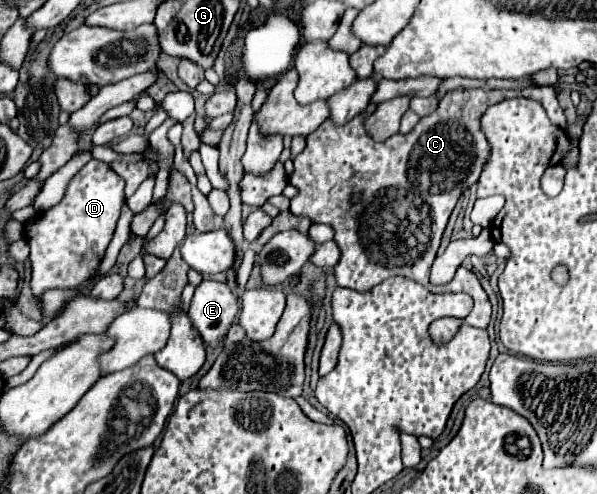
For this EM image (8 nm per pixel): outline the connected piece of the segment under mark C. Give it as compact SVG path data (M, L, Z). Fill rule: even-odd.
M526 87L520 91L454 89L440 99L434 113L422 117L406 135L396 133L384 143L372 141L364 128L365 118L376 109L376 104L370 102L365 111L346 125L324 121L308 135L306 149L294 157L290 183L298 193L290 199L290 211L308 217L312 223L328 223L334 227L334 241L342 251L342 257L334 267L340 287L364 293L384 279L400 275L422 283L434 293L464 291L472 297L473 309L466 319L444 317L430 325L430 335L438 343L448 341L462 323L480 329L486 329L490 323L492 307L488 295L472 271L462 269L462 281L430 285L430 267L458 197L478 181L482 165L486 163L486 157L490 157L490 143L482 133L480 117L490 105L512 97L536 99L546 109L548 119L556 127L566 129L566 117L558 105L554 87ZM348 189L364 189L364 199L350 205ZM422 201L430 207L432 233L422 233Z

